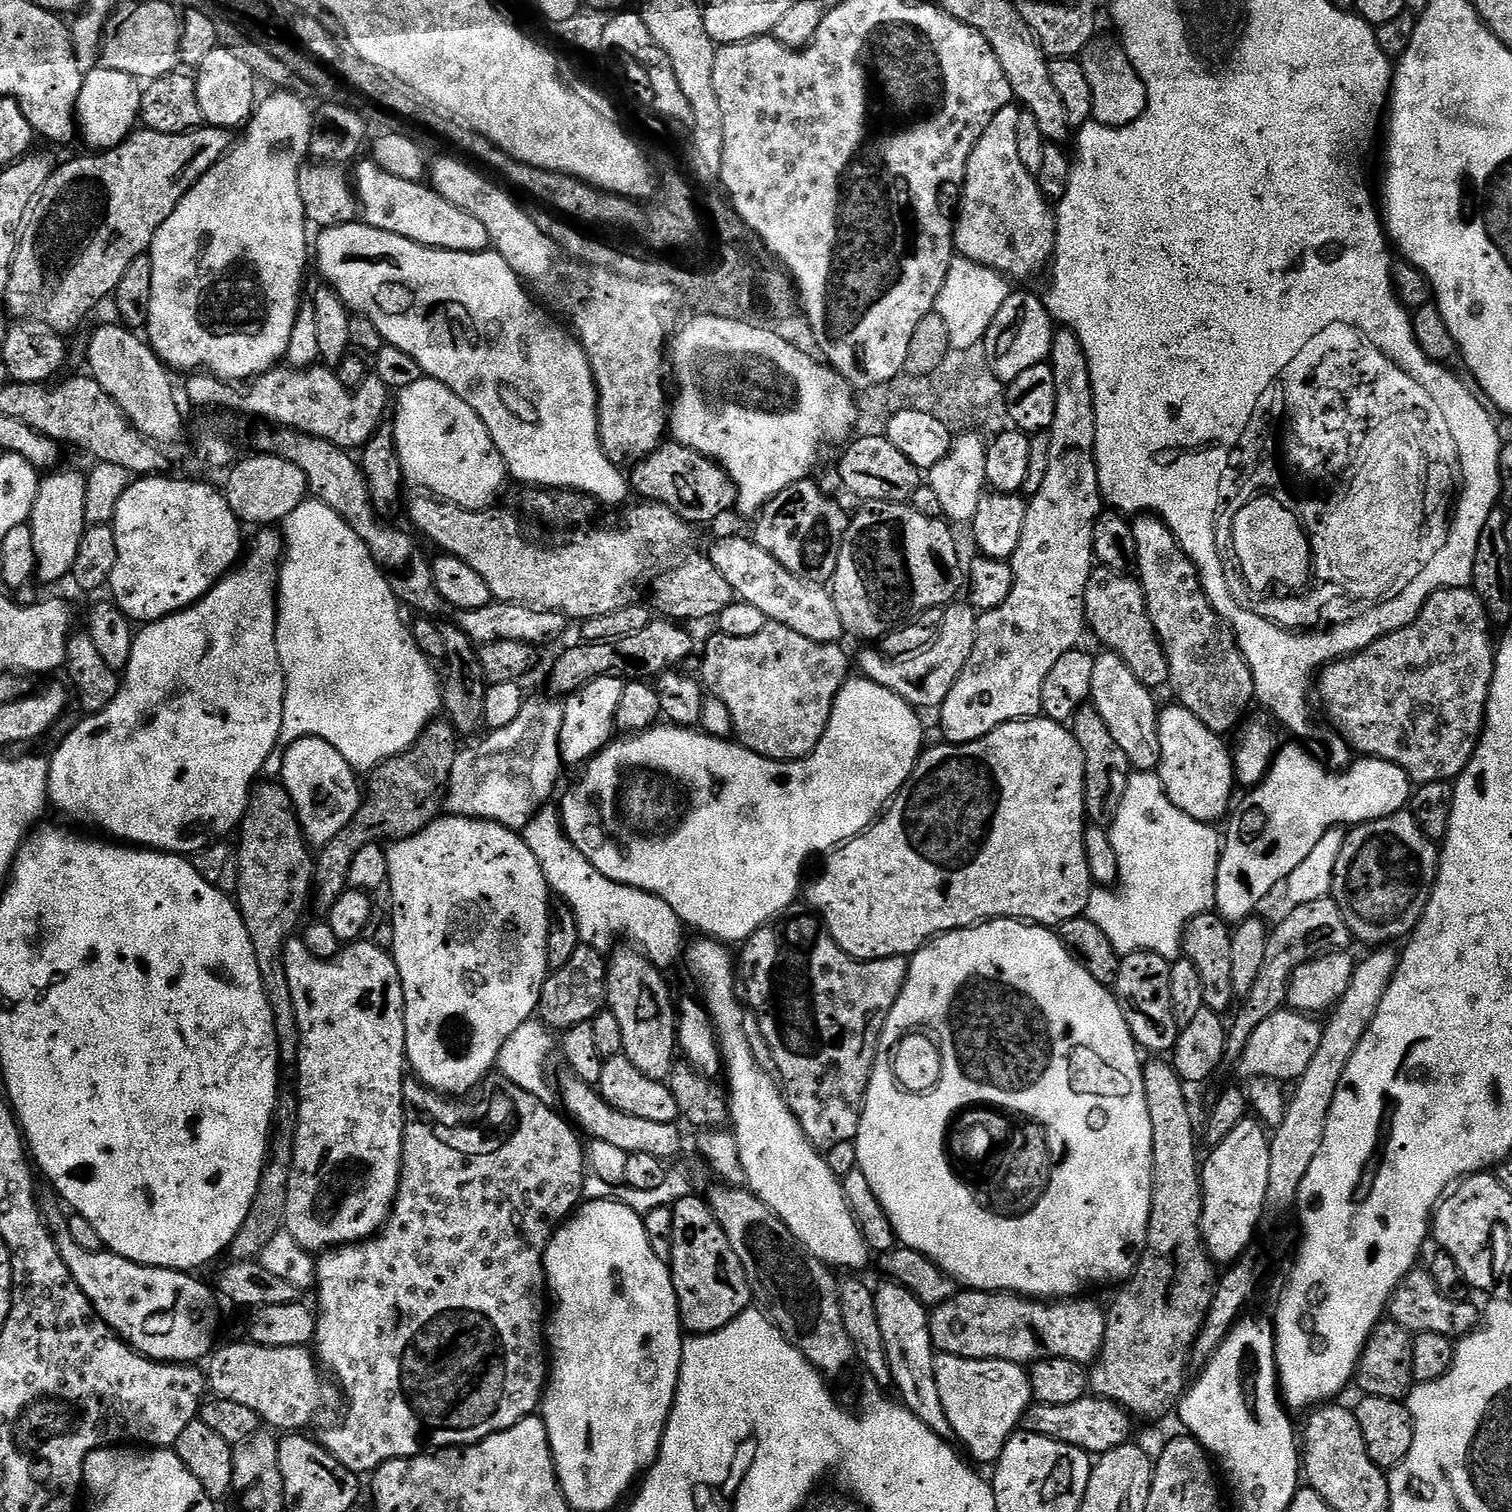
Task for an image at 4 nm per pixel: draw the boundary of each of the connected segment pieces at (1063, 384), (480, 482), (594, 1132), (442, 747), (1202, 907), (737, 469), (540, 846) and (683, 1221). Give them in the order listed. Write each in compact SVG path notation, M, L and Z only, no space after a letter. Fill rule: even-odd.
M1060 326L1052 333L1052 355L1050 357L1052 373L1054 374L1054 422L1051 428L1047 429L1049 436L1049 465L1046 468L1046 476L1042 481L1042 486L1038 492L1034 493L1027 501L1025 510L1025 524L1022 526L1021 540L1018 542L1017 550L1013 553L1010 563L1014 574L1014 586L1010 590L1010 598L1002 602L989 612L979 613L976 621L976 641L974 650L950 694L946 694L943 704L938 709L940 721L938 727L943 739L950 744L969 744L986 734L990 734L1000 724L1008 724L1012 720L1030 720L1041 715L1042 706L1042 682L1046 682L1046 674L1054 670L1054 662L1062 658L1062 654L1073 651L1080 640L1080 635L1086 632L1086 621L1084 619L1084 587L1088 585L1088 579L1094 567L1094 557L1092 555L1092 539L1094 538L1094 522L1102 514L1102 497L1098 486L1098 476L1096 474L1096 419L1094 418L1094 394L1092 393L1092 383L1090 382L1090 366L1086 354L1082 350L1082 342L1070 331L1069 328Z
M427 378L414 382L414 386L399 389L394 400L394 431L396 449L404 479L409 485L417 484L417 489L431 494L441 500L449 500L463 508L491 508L497 503L496 495L506 481L506 469L502 454L494 446L482 418L458 394L454 394L442 382Z
M565 1074L558 1082L558 1100L564 1103L563 1111L567 1119L589 1141L607 1142L623 1152L634 1154L654 1154L654 1158L668 1162L671 1156L680 1152L680 1132L676 1124L650 1122L647 1118L634 1118L634 1114L619 1112L614 1106L605 1102L603 1096L593 1085L587 1084L573 1074Z
M437 718L402 754L371 769L369 776L372 777L368 784L366 780L366 791L354 818L350 818L350 822L315 853L312 873L315 903L317 900L324 910L331 909L336 903L348 888L350 862L354 862L362 846L405 840L418 834L441 815L450 770L454 770L454 758L458 751L456 740L456 729L447 719Z
M1133 771L1126 792L1113 818L1110 831L1114 854L1118 854L1118 889L1097 887L1090 894L1087 915L1094 926L1099 926L1110 938L1121 958L1131 952L1153 952L1170 962L1181 959L1184 946L1184 927L1198 914L1215 905L1216 871L1220 861L1222 836L1210 824L1190 818L1164 793L1164 787L1155 771Z
M699 314L691 318L693 320L685 319L679 325L678 331L670 340L670 368L671 371L672 368L676 371L676 380L680 383L680 389L674 392L674 399L670 404L670 436L675 443L686 446L703 456L709 456L726 473L731 478L733 486L736 487L735 511L752 518L759 513L761 508L767 506L770 498L786 490L786 486L799 480L807 480L813 475L812 467L819 462L820 451L823 450L824 444L841 443L840 445L843 445L853 435L851 434L852 428L854 432L858 424L858 404L854 396L852 400L854 388L853 385L847 384L834 369L829 368L827 363L821 362L815 355L807 356L802 349L795 348L790 341L783 340L778 333L771 332L768 328L748 324L747 319L731 320Z
M555 807L541 808L534 818L530 818L522 835L534 858L538 858L538 866L542 866L549 889L555 895L557 892L559 899L573 911L583 943L608 950L619 941L616 940L619 936L625 936L628 939L625 941L645 953L652 965L661 970L668 970L679 956L681 959L686 948L686 928L678 914L674 914L674 910L670 910L670 906L666 906L666 902L662 902L662 898L653 892L643 892L598 874L586 854L582 854L582 850L570 842Z
M691 1194L671 1205L674 1214L672 1239L672 1281L680 1299L680 1322L688 1334L704 1336L722 1330L738 1314L749 1311L754 1293L744 1277L744 1267L730 1246L730 1238L714 1218L712 1208L703 1195Z

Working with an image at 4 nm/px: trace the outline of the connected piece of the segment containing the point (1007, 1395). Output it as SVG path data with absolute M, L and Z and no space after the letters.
M940 1354L936 1358L934 1374L938 1378L938 1394L942 1397L942 1407L946 1410L946 1418L950 1418L952 1436L964 1443L963 1451L965 1453L968 1451L977 1465L995 1465L1006 1442L1011 1436L1016 1435L1021 1427L1024 1413L1033 1403L1029 1373L1021 1365L1001 1360L967 1360L961 1356Z

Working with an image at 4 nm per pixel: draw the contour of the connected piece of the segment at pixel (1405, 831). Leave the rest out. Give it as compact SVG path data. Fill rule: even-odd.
M1411 811L1395 812L1386 818L1357 824L1345 835L1338 862L1334 862L1330 895L1336 901L1338 910L1342 910L1342 918L1357 941L1372 944L1368 946L1388 946L1393 943L1391 940L1403 941L1415 930L1436 885L1436 869L1439 866L1437 845L1420 829Z

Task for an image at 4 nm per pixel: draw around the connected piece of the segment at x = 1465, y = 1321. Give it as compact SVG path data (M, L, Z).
M1413 1270L1400 1281L1392 1299L1388 1301L1386 1312L1395 1324L1402 1326L1407 1332L1429 1332L1449 1338L1463 1338L1469 1332L1475 1332L1482 1319L1481 1309L1468 1303L1467 1299L1454 1301L1443 1296L1434 1286L1431 1272Z

